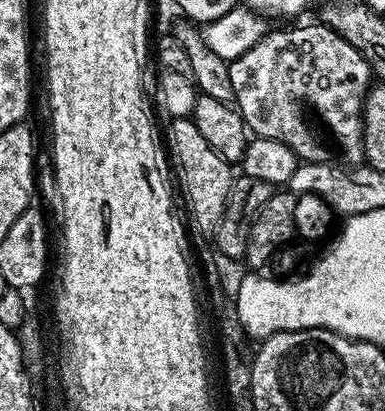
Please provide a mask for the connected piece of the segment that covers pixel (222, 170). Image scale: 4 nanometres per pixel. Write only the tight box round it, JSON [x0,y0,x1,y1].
[167,117,233,228]

